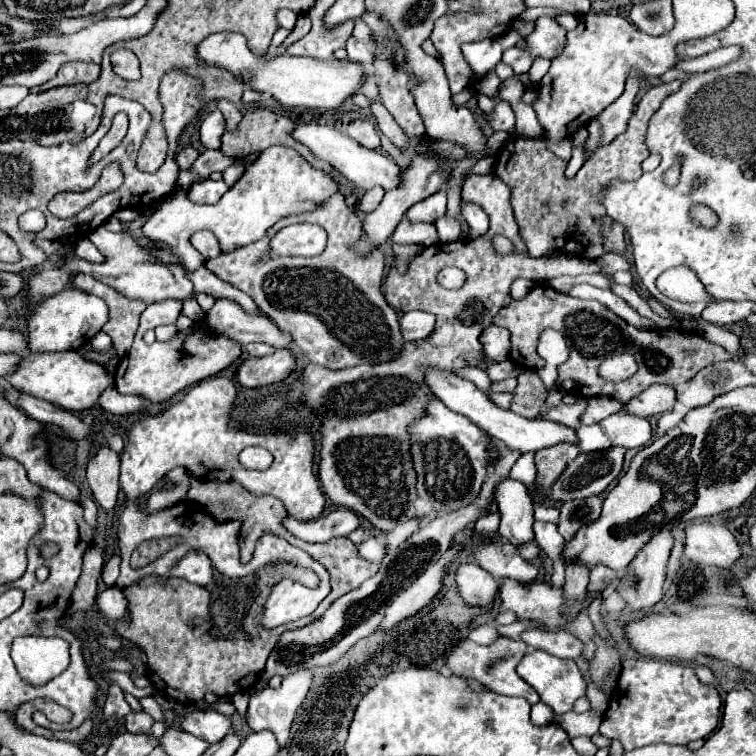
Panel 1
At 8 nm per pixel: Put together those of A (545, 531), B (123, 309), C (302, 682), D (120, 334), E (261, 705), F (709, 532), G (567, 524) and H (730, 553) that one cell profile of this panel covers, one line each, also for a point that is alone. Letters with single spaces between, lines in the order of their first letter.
A
B D
C E
F H
G

